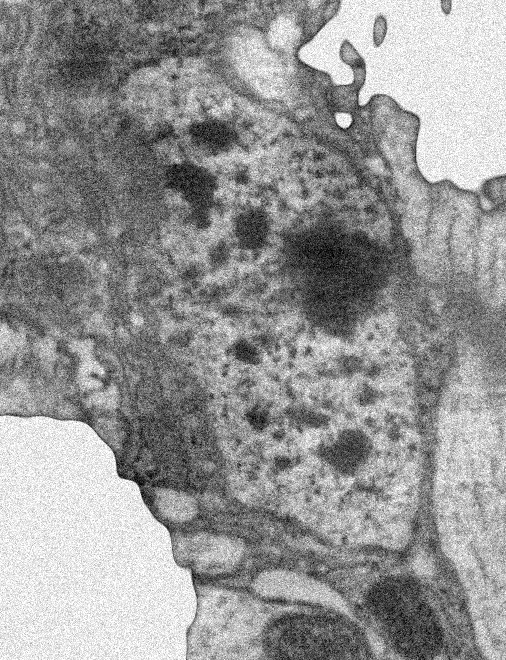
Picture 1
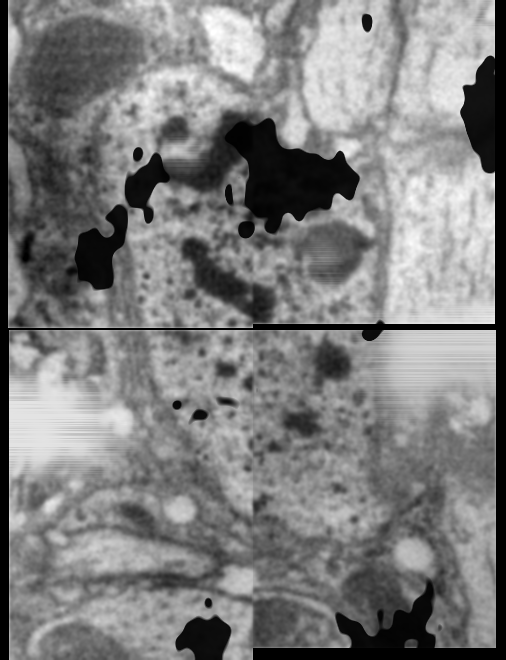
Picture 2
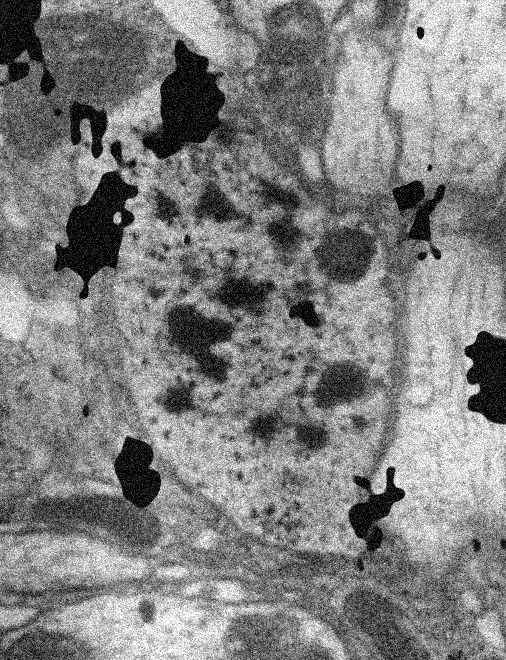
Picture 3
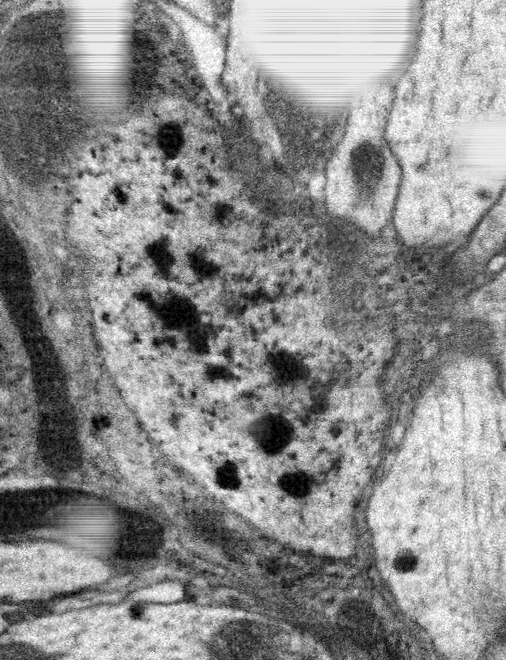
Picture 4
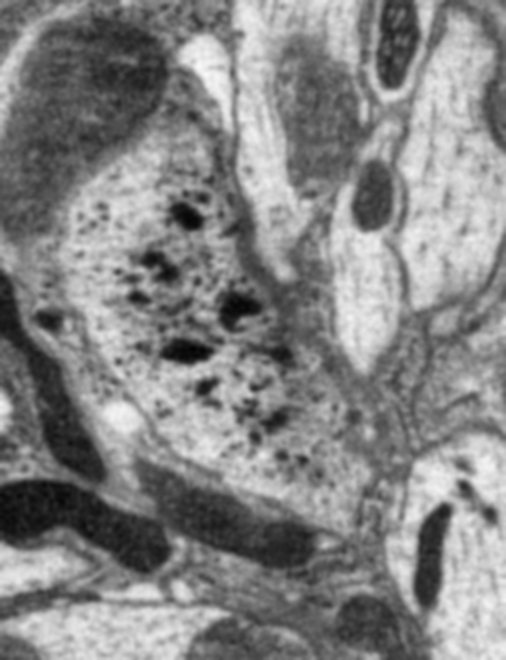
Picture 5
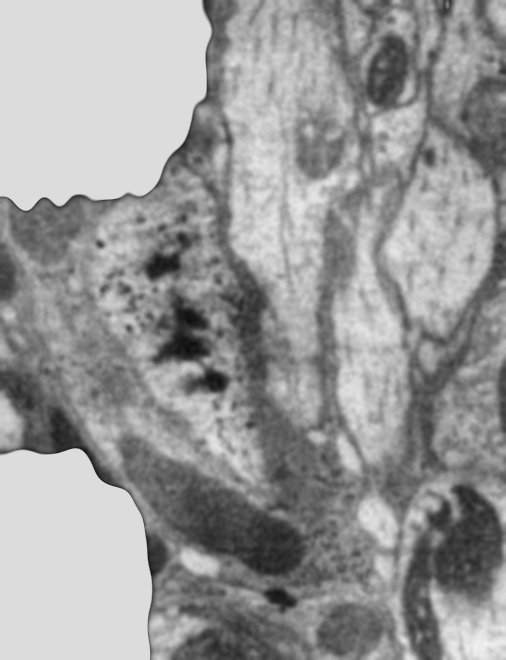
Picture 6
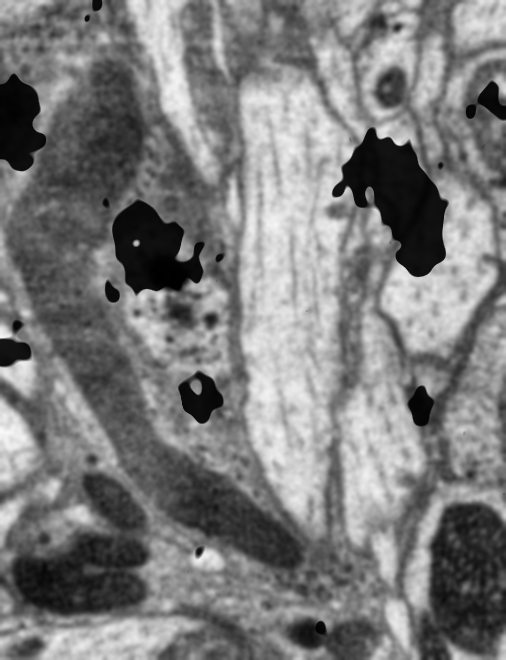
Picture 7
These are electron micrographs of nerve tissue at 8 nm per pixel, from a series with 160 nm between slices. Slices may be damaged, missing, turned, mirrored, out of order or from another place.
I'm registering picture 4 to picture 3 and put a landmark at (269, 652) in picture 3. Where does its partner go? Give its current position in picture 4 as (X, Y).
(277, 658)

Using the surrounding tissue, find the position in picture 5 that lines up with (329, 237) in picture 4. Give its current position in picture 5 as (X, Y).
(332, 255)

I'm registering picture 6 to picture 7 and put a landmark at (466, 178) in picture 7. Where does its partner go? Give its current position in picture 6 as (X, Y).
(459, 176)

